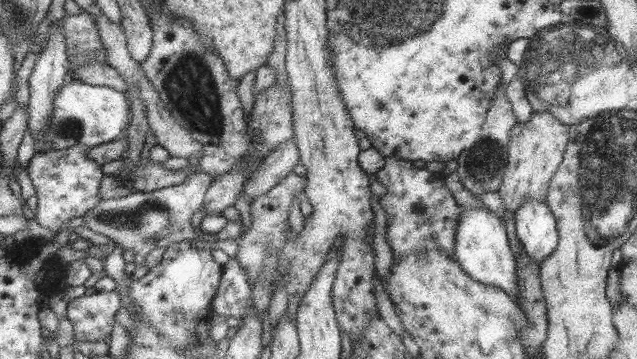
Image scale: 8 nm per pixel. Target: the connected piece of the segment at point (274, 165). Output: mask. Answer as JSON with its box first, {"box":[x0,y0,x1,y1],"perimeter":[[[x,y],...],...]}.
{"box":[244,139,300,205],"perimeter":[[[294,139],[279,144],[269,156],[265,156],[256,171],[248,178],[244,196],[253,205],[257,197],[265,195],[300,164],[300,151]]]}

